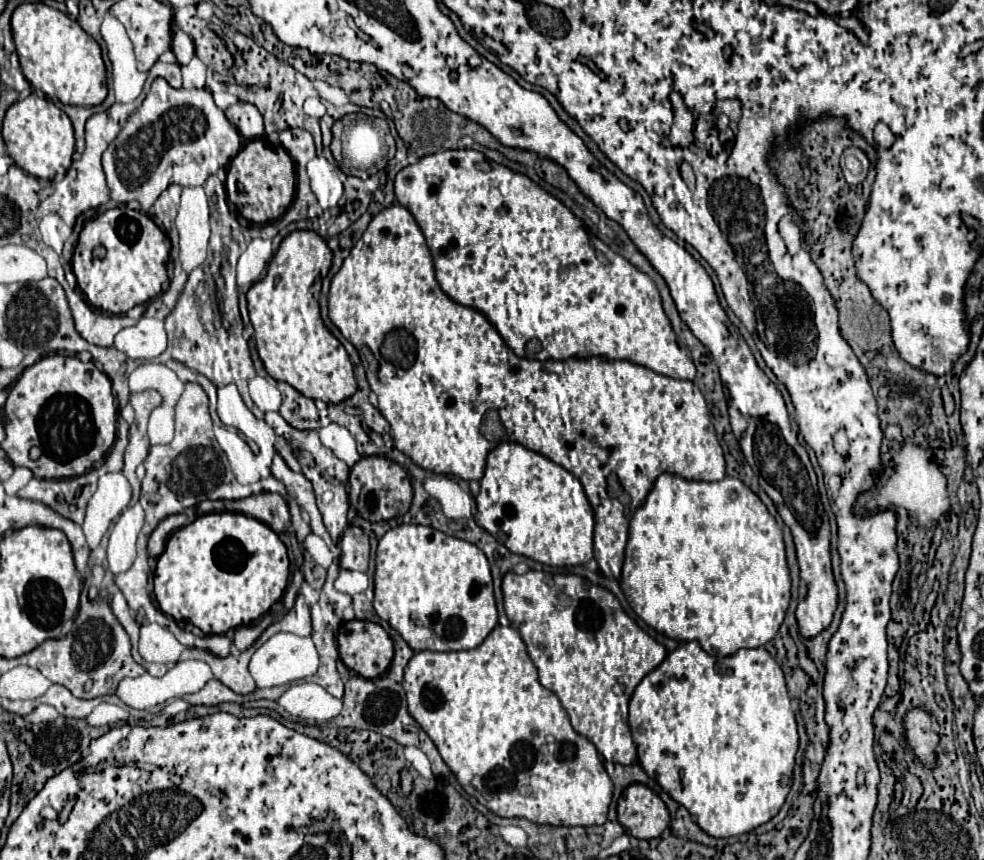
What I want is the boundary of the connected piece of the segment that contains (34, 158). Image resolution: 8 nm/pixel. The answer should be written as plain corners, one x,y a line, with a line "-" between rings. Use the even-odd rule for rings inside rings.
35,93
7,109
3,121
3,139
15,165
39,179
53,179
55,175
63,177
75,153
75,135
69,117
51,101

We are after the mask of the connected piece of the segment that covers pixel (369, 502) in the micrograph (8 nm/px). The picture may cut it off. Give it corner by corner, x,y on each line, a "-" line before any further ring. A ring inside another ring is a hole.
361,457
351,467
349,503
353,509
357,509
357,513
363,519
367,519
371,523
379,523
379,521
389,521
393,517
405,515
409,511
411,499
413,499
411,479
399,463
395,463
387,457

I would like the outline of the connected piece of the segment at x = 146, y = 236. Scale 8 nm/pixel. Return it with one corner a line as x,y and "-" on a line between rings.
113,207
85,225
71,259
71,267
77,277
77,285
93,307
123,315
131,307
143,305
161,295
163,285
167,283
169,249
169,237
149,215
129,207

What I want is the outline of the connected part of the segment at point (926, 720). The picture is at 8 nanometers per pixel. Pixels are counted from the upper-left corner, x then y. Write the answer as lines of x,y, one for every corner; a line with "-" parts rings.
913,709
905,717
905,727
907,727
905,737
907,737
909,747
915,753
915,757
925,767
933,767
935,765
935,747
937,747
939,737
931,731
931,717
921,709

